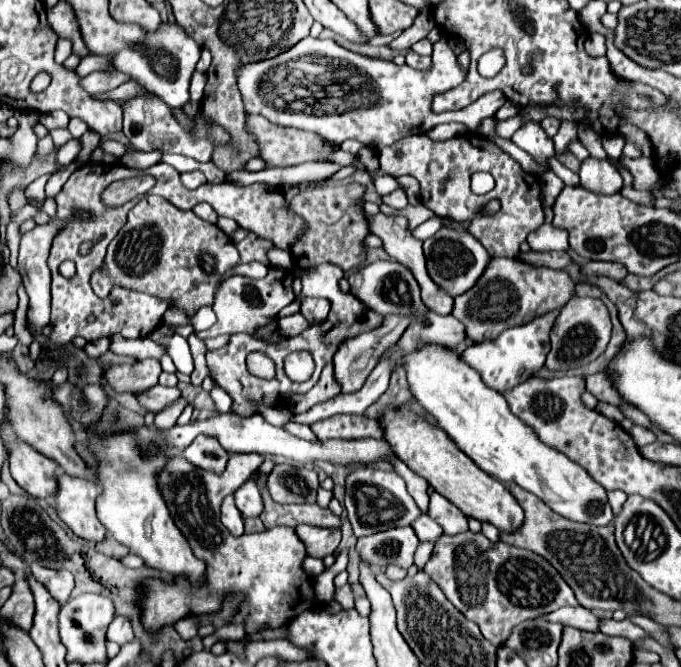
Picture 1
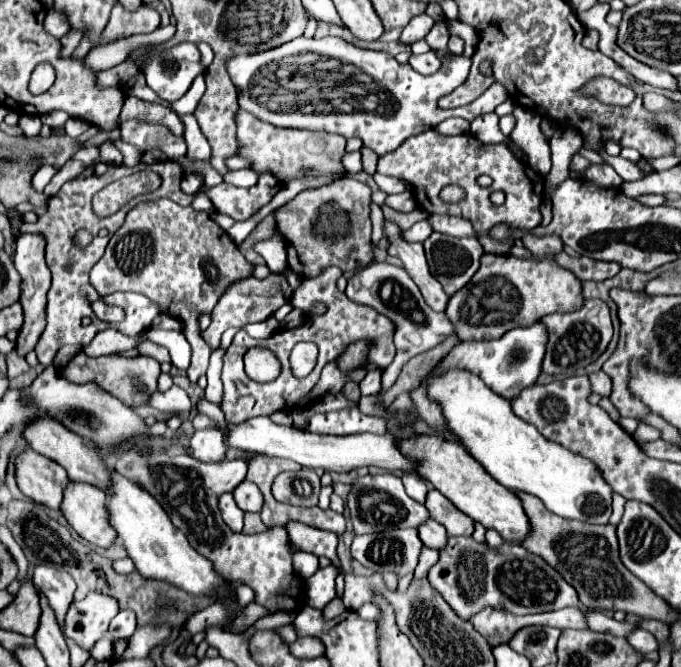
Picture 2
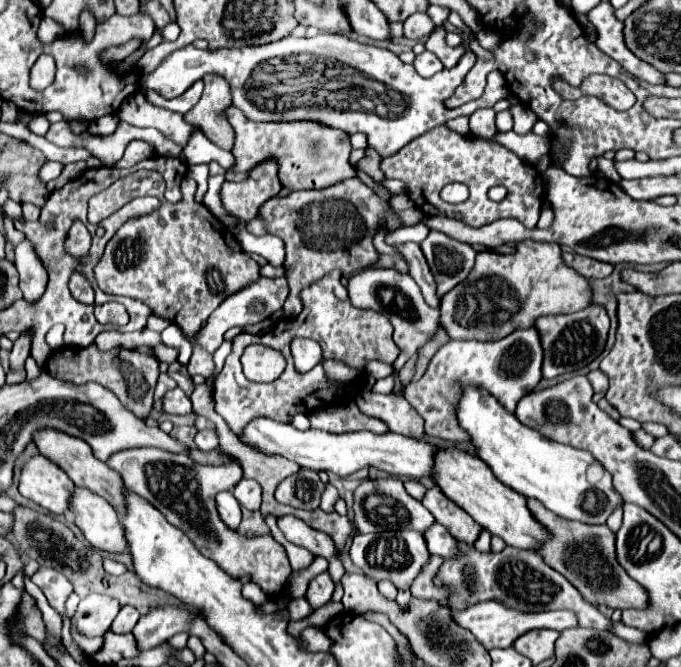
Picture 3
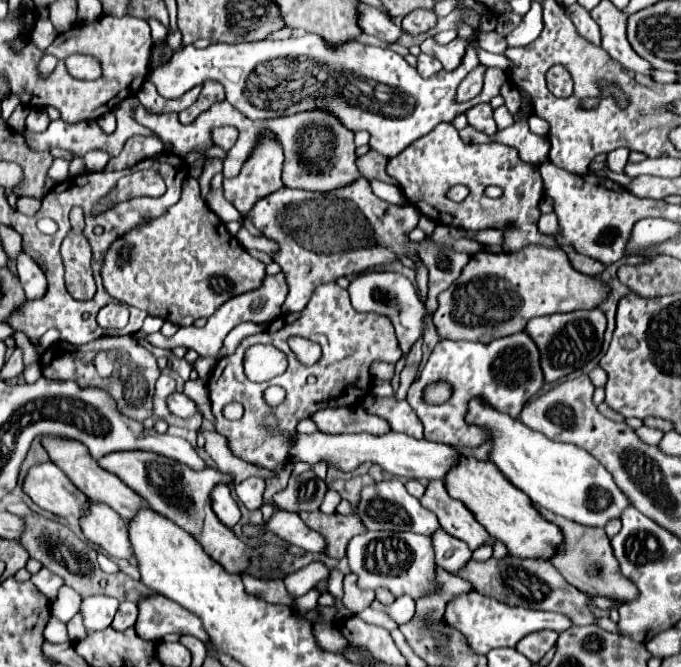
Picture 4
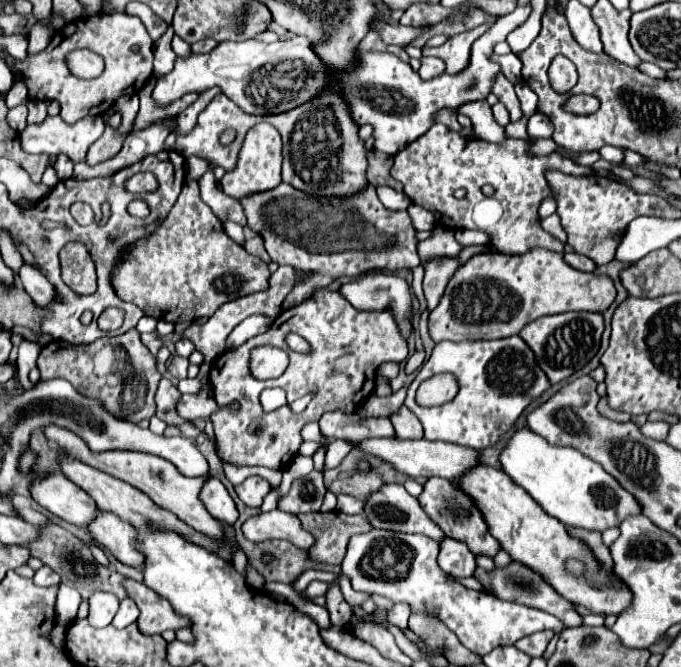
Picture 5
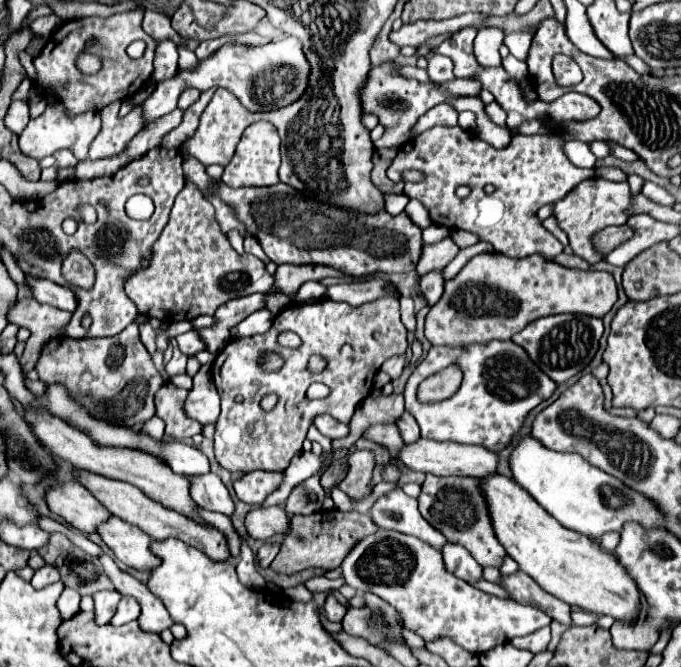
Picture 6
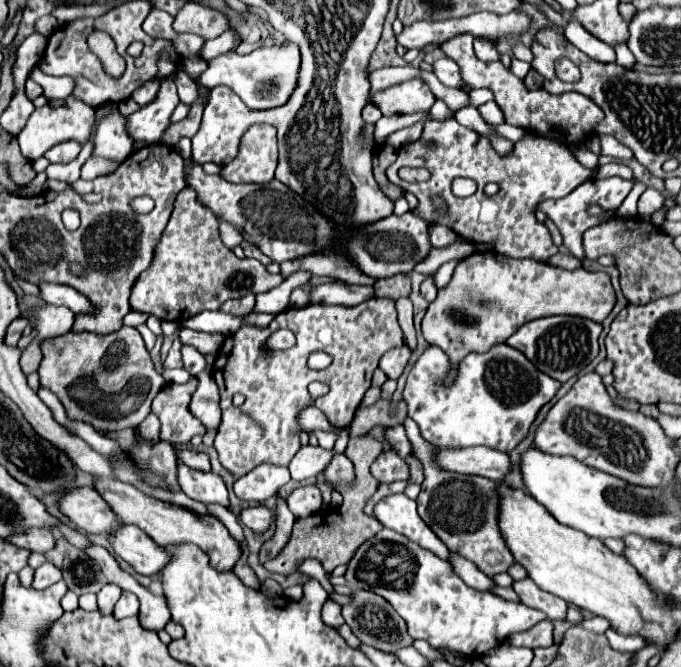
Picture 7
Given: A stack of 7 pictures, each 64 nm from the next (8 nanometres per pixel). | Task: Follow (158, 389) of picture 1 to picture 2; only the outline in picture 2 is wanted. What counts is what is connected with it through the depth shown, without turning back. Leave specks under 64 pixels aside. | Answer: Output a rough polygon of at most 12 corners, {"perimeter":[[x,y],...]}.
{"perimeter":[[180,386],[154,392],[150,406],[168,414],[192,410]]}

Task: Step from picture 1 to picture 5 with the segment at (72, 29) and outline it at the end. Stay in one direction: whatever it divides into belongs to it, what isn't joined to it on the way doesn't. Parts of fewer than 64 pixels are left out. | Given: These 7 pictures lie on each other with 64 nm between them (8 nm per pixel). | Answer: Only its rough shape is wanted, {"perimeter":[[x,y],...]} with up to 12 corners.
{"perimeter":[[40,24],[28,34],[28,52],[48,46],[52,30]]}

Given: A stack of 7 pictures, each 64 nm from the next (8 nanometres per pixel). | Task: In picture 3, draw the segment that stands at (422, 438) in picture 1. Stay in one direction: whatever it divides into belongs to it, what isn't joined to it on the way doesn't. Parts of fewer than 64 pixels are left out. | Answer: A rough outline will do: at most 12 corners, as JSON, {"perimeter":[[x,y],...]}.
{"perimeter":[[440,450],[434,482],[512,548],[552,536],[488,464]]}

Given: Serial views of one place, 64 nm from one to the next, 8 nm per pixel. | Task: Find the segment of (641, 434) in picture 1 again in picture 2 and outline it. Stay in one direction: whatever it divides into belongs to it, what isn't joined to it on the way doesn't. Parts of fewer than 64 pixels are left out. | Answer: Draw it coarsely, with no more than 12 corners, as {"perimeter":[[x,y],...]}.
{"perimeter":[[640,422],[634,436],[644,442],[660,438],[660,430]]}

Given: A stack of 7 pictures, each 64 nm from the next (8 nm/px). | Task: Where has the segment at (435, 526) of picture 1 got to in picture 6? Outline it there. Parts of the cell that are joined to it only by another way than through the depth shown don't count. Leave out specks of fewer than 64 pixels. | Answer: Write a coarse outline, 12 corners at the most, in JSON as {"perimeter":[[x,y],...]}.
{"perimeter":[[456,544],[442,548],[448,572],[468,584],[482,580],[482,568]]}

